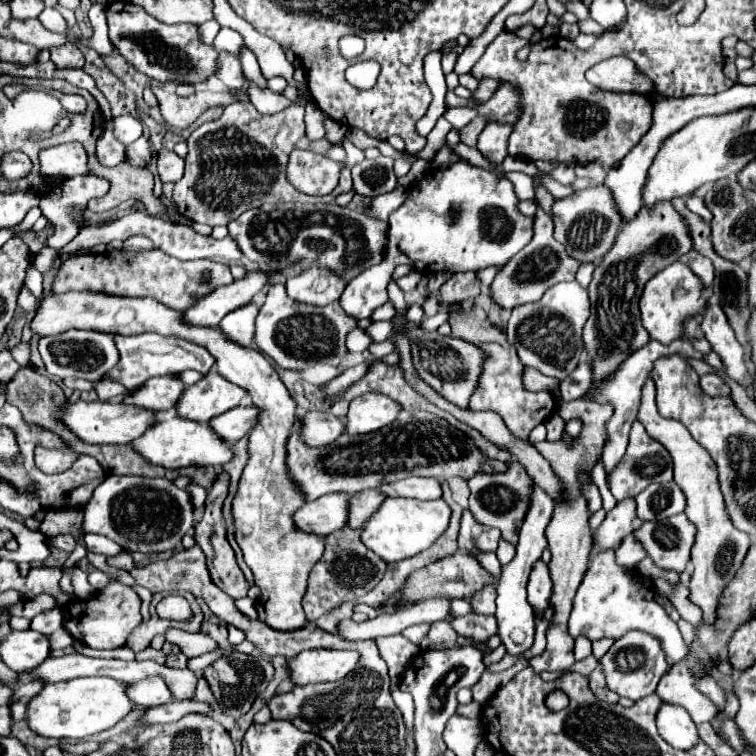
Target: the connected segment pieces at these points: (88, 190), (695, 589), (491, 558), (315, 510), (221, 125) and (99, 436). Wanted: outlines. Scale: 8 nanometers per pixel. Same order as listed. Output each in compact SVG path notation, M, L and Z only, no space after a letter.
M87 175L87 177L71 177L65 185L55 187L49 195L41 197L41 211L49 219L49 223L55 227L53 235L47 237L45 245L49 247L63 247L77 235L77 223L69 215L69 207L79 205L87 207L87 201L93 197L101 197L109 191L109 181Z
M647 377L645 385L643 385L641 407L639 407L637 419L641 421L641 425L647 429L647 433L655 441L665 445L665 449L673 457L675 483L683 489L683 495L687 499L685 515L697 527L695 545L691 549L691 561L695 565L695 571L693 571L693 577L689 583L689 589L691 589L689 599L703 609L703 621L713 623L717 619L719 595L721 595L723 587L735 577L739 565L743 563L743 559L747 555L747 549L751 545L749 535L741 533L739 529L735 529L731 525L731 519L729 519L725 503L723 503L723 495L719 491L717 469L715 469L715 463L711 461L711 457L707 455L707 451L703 451L703 447L691 437L691 433L687 433L687 427L683 423L663 419L659 415L657 405L655 405L655 383L651 381L651 377Z
M493 552L479 554L477 558L481 565L498 580L501 575L501 565L496 554Z
M331 493L323 495L315 501L305 503L295 515L295 525L309 533L329 535L347 525L349 513L349 495L347 493Z
M237 101L225 107L221 119L203 123L197 127L191 137L187 139L189 143L189 155L185 159L185 175L179 183L175 183L173 189L173 201L177 211L195 221L195 223L207 223L211 227L215 225L227 225L233 221L237 215L241 215L247 209L259 207L263 203L281 203L281 201L293 201L293 203L333 203L339 193L347 193L351 185L351 171L343 167L339 185L333 189L333 193L325 197L311 197L305 193L299 193L293 189L293 185L285 177L285 165L287 157L293 149L309 149L315 153L325 153L331 143L327 139L321 141L309 141L305 135L305 123L303 121L263 121L263 113L259 113L249 101Z
M77 401L77 403L67 403L65 411L57 413L57 417L83 441L87 443L97 443L97 445L123 445L135 441L135 437L141 437L147 427L155 425L157 413L153 409L143 409L139 405L127 405L127 403L101 403L101 401Z

